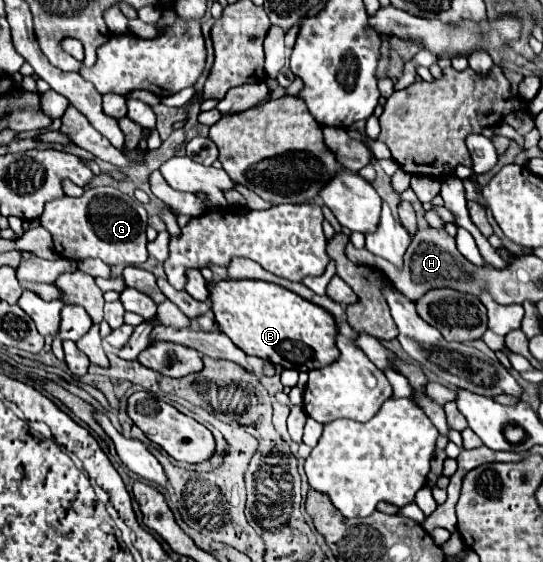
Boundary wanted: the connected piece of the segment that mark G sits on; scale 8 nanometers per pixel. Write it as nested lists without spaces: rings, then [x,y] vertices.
[[[113,187],[85,189],[81,197],[61,197],[45,205],[39,217],[53,237],[53,247],[59,257],[81,261],[99,257],[107,265],[141,265],[147,261],[147,211],[143,205]]]

